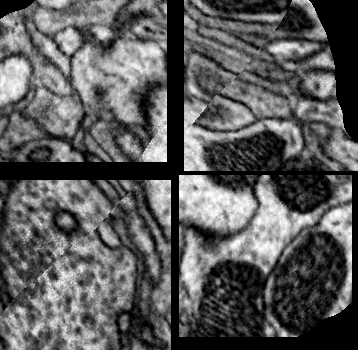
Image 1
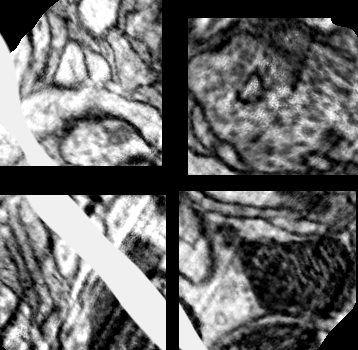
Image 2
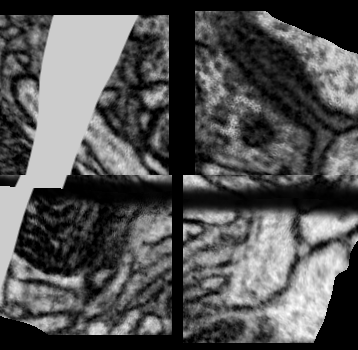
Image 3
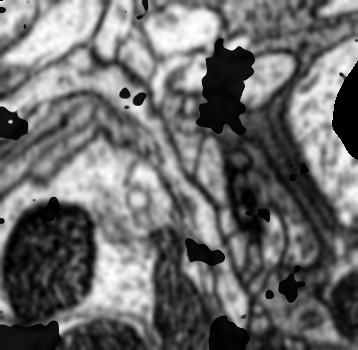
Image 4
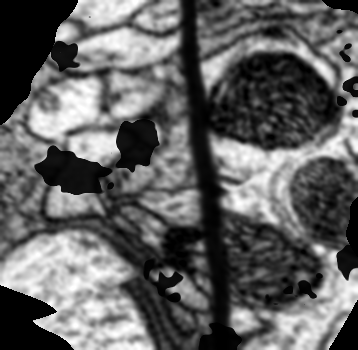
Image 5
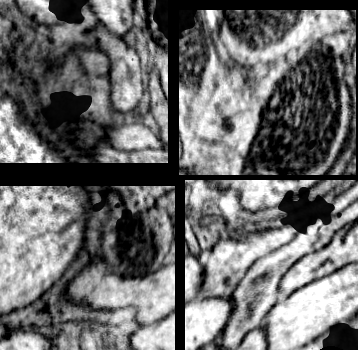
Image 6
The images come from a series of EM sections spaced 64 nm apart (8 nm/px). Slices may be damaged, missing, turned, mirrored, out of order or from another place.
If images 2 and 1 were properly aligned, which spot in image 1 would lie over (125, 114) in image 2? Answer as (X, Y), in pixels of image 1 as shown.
(114, 101)

